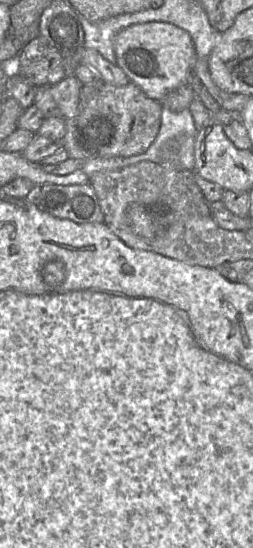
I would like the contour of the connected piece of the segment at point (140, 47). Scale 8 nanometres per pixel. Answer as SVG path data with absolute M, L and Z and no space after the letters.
M167 22L135 24L121 30L114 41L117 65L148 97L162 100L171 91L189 83L198 58L191 35Z

